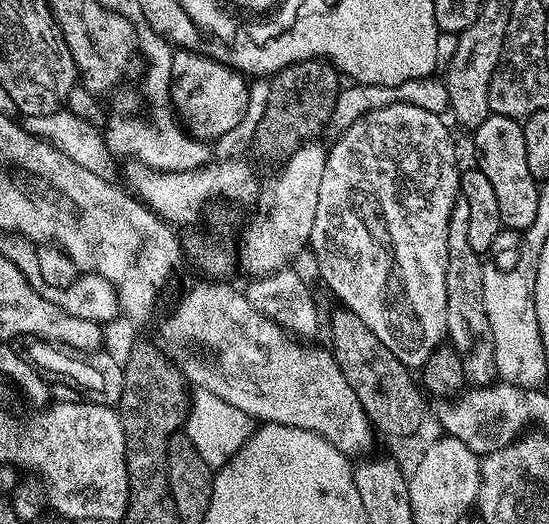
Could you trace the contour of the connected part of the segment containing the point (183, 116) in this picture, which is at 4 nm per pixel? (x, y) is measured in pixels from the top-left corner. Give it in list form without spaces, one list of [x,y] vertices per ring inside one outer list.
[[[184,49],[173,52],[169,102],[182,128],[194,140],[221,139],[244,121],[249,107],[249,87],[245,83],[246,76],[211,55]]]

